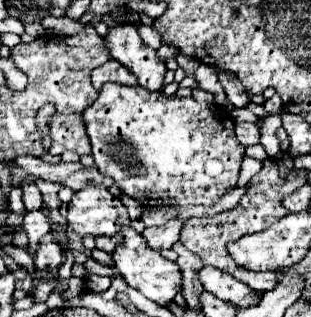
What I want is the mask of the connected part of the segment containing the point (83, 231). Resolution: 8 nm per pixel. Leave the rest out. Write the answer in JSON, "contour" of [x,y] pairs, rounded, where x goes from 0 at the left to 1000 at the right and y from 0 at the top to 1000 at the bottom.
{"contour":[[[338,587],[267,593],[222,637],[215,707],[254,751],[273,744],[370,744],[395,713],[415,713],[408,656]]]}

